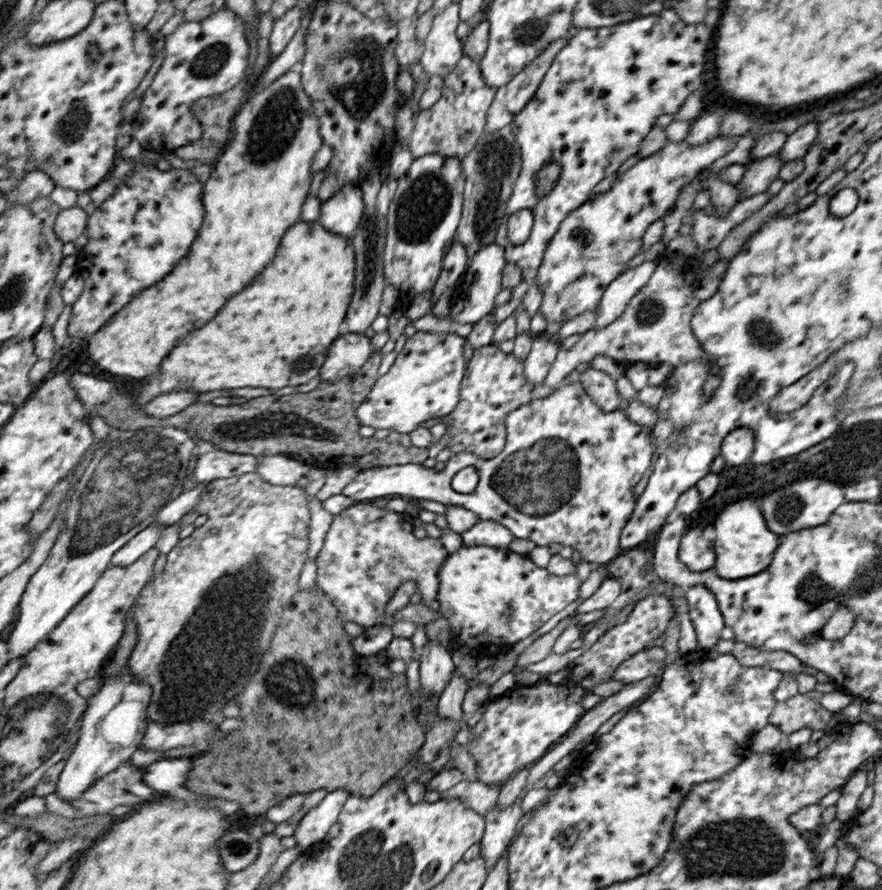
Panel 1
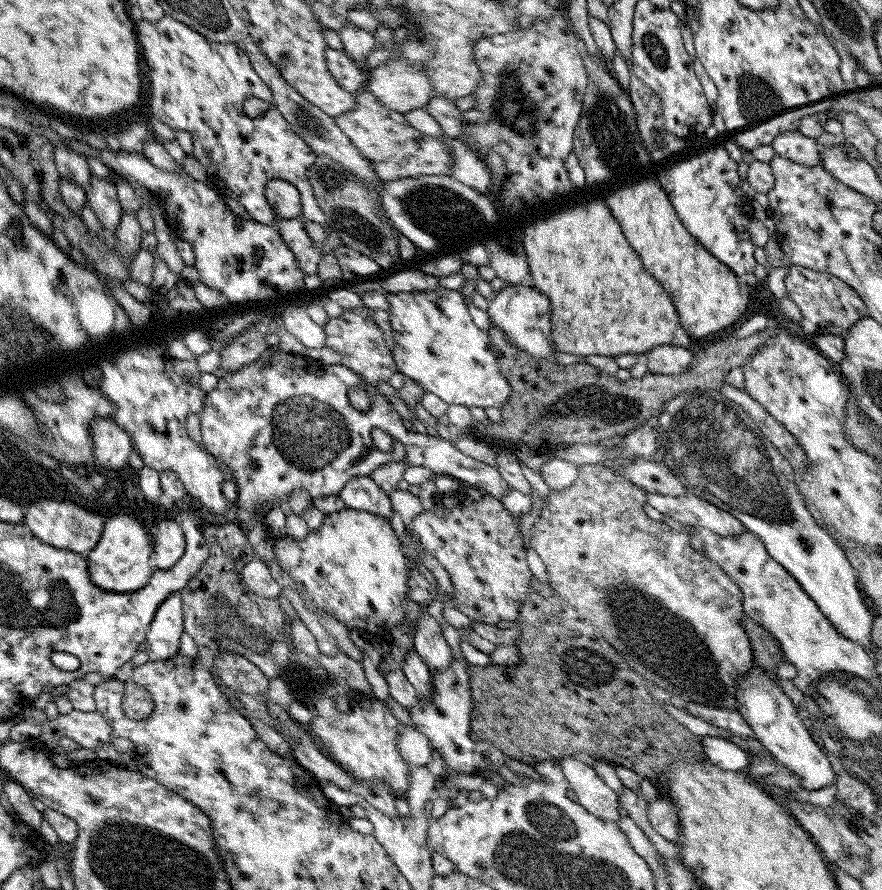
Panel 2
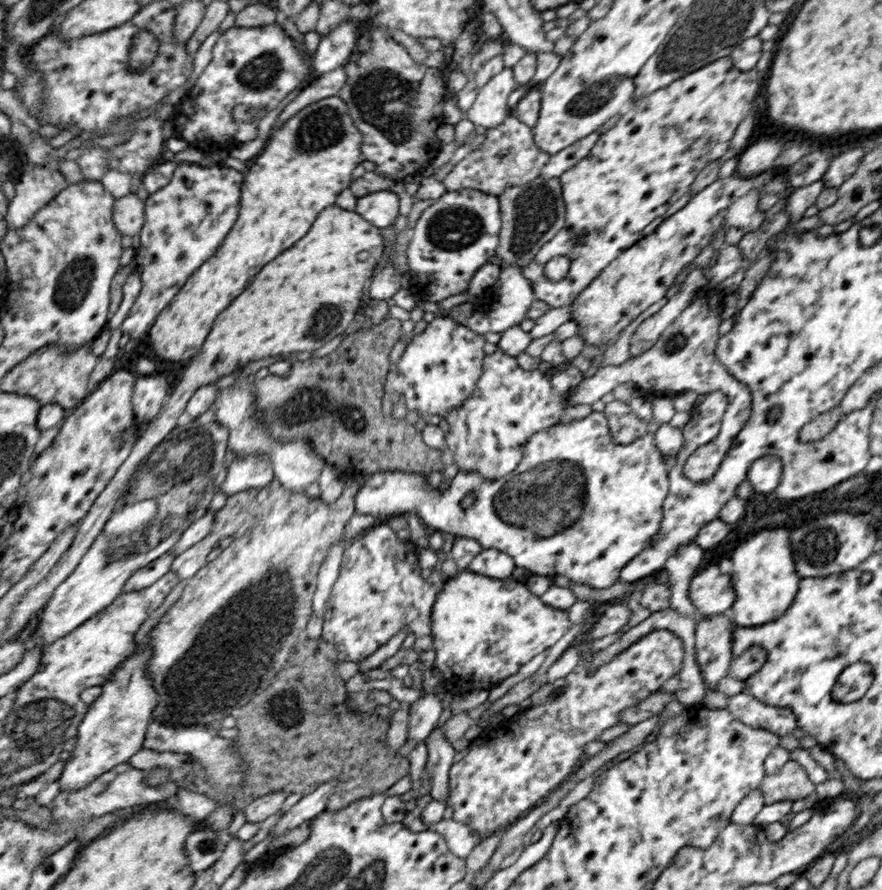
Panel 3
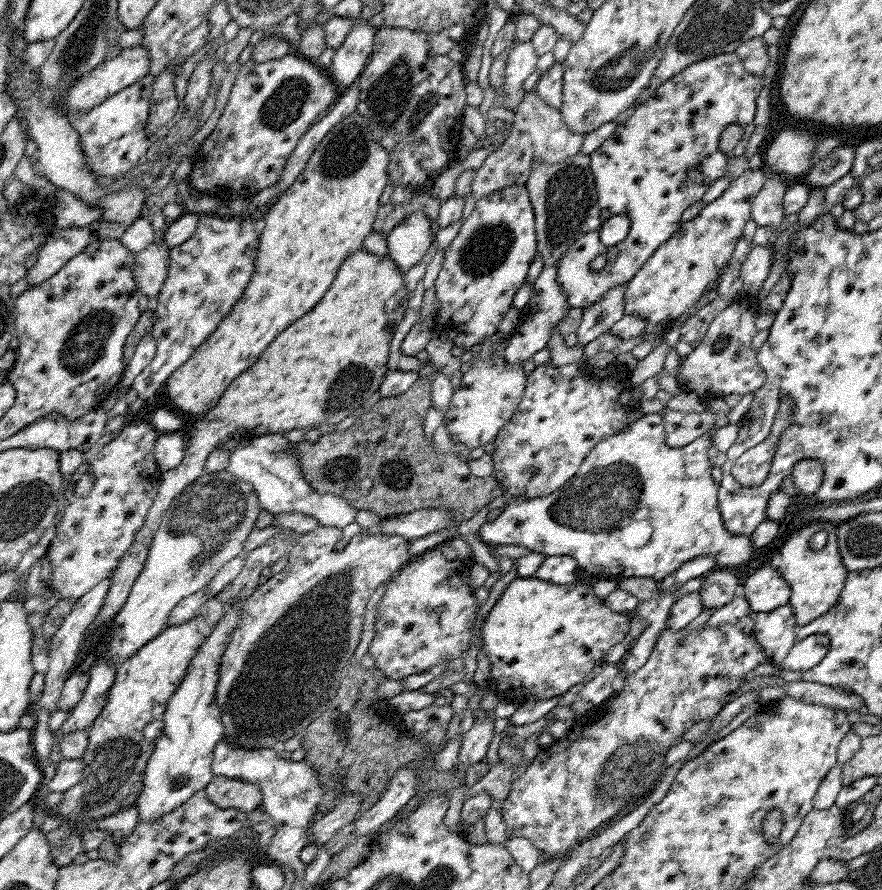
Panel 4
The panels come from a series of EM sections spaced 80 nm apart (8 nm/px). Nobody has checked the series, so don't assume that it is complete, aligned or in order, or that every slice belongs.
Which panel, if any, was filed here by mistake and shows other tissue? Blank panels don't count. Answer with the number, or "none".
none

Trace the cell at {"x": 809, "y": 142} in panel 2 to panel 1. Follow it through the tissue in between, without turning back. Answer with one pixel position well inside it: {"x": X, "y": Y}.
{"x": 35, "y": 184}

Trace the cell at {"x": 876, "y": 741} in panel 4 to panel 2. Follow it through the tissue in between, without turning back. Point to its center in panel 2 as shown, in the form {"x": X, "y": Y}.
{"x": 92, "y": 732}

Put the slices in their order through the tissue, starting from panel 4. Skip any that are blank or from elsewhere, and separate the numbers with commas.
4, 3, 1, 2

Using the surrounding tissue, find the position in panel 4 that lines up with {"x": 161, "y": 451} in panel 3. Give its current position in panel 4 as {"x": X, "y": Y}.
{"x": 188, "y": 495}

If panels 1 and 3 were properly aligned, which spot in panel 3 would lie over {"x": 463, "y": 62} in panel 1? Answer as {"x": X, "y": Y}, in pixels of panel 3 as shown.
{"x": 509, "y": 126}

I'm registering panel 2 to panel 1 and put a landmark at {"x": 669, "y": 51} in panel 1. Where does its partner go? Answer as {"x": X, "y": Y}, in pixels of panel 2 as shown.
{"x": 170, "y": 60}

